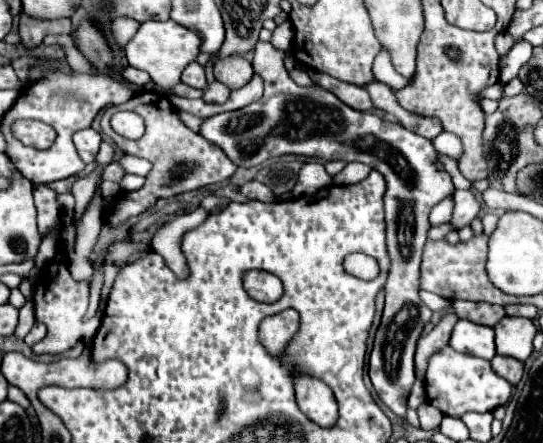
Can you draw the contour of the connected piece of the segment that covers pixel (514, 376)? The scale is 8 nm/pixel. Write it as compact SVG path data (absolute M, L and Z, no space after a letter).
M497 354L491 360L491 366L493 366L493 370L499 376L503 376L505 380L509 380L511 386L517 386L519 380L521 380L521 376L523 376L523 364L519 360L515 360L515 358L507 358L507 356L499 356Z

